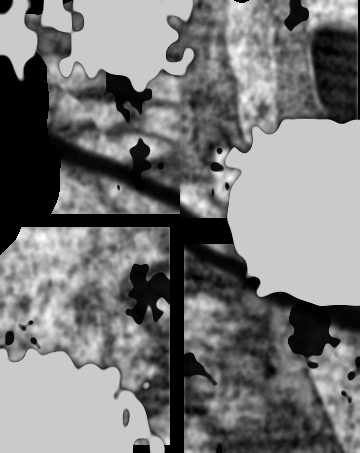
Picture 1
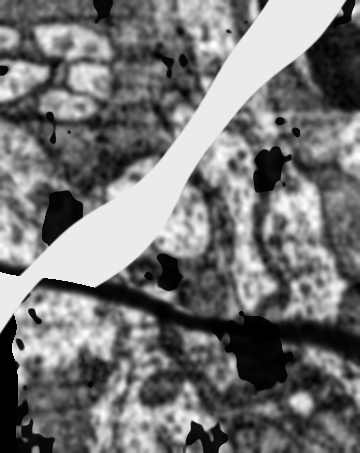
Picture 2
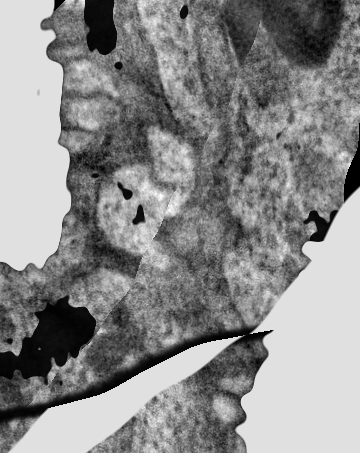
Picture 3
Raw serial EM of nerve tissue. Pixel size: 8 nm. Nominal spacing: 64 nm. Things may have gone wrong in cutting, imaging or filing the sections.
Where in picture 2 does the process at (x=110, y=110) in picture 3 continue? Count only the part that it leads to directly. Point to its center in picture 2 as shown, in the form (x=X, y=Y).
(x=100, y=81)

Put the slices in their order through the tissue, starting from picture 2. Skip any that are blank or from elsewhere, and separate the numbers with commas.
2, 1, 3

